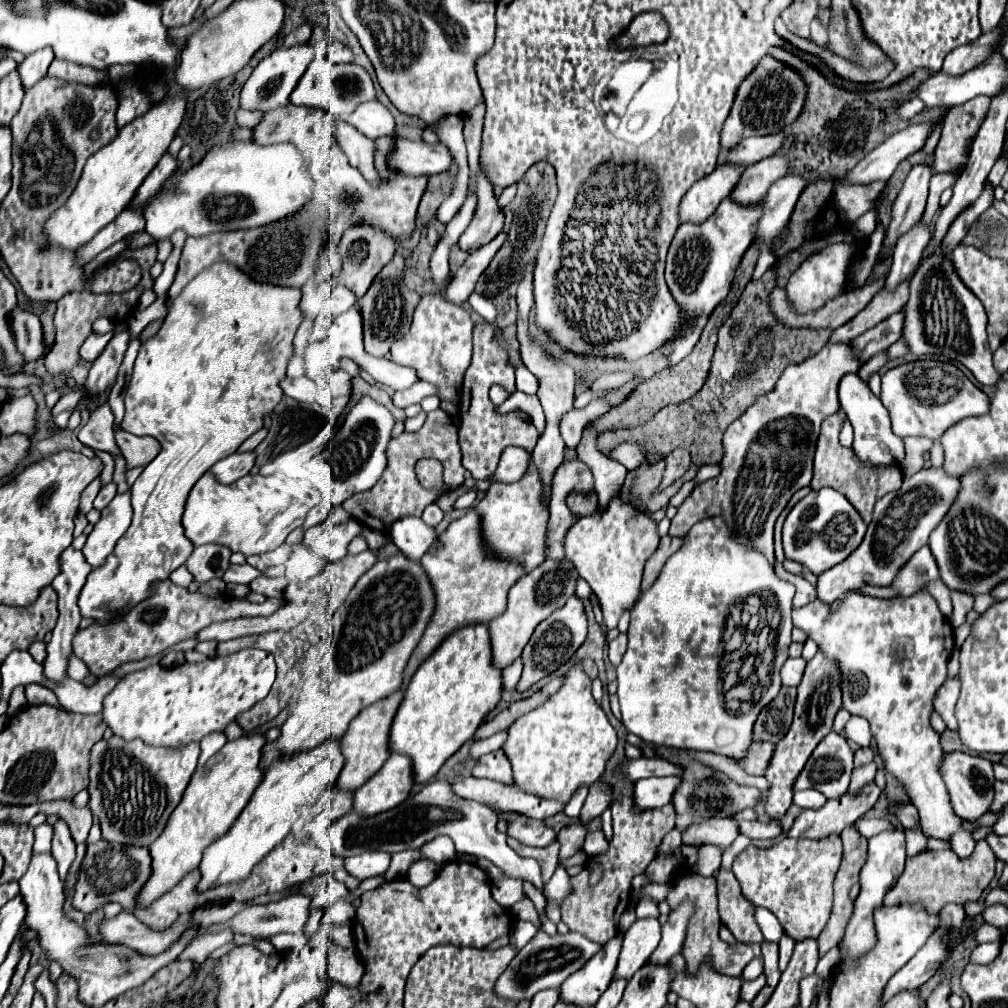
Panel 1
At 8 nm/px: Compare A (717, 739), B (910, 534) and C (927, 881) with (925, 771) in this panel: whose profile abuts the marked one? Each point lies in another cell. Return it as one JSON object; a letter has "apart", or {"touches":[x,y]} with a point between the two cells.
{"A":{"touches":[791,618]},"B":{"touches":[822,601]},"C":{"touches":[966,857]}}

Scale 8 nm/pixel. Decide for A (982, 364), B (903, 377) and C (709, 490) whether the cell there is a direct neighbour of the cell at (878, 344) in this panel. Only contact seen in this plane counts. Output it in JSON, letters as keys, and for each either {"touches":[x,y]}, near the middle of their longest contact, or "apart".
{"A":{"touches":[904,321]},"B":"apart","C":{"touches":[855,353]}}

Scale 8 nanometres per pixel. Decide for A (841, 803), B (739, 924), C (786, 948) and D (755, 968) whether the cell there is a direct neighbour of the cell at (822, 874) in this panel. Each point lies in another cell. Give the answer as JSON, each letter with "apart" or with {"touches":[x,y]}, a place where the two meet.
{"A":{"touches":[812,839]},"B":{"touches":[741,888]},"C":{"touches":[790,937]},"D":"apart"}

